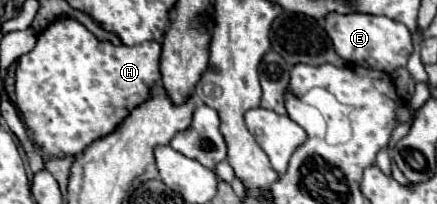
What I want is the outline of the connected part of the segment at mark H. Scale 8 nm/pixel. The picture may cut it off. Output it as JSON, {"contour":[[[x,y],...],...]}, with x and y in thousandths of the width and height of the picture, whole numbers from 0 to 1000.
{"contour":[[[149,83],[121,103],[85,181],[85,221],[39,289],[39,515],[66,583],[62,632],[85,701],[103,779],[144,779],[185,760],[213,691],[254,662],[304,534],[346,485],[346,436],[364,417],[364,279],[368,221],[359,201],[332,201],[323,221],[259,221],[254,201],[227,201],[190,113]]]}

